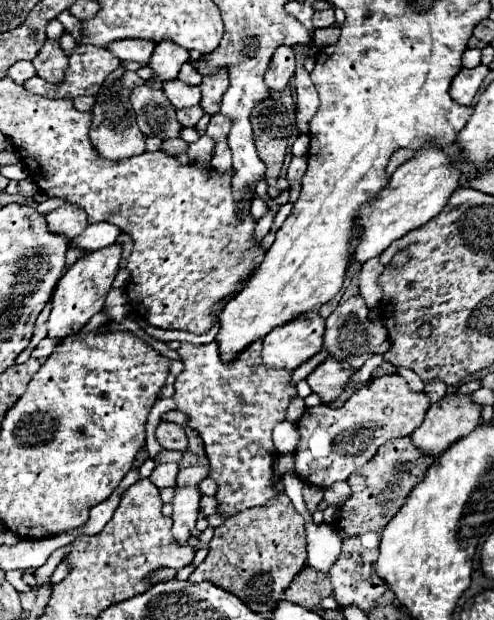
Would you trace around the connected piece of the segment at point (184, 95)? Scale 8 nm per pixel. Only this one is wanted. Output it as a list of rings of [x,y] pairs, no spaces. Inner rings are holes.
[[[180,79],[168,81],[168,83],[164,83],[162,87],[164,87],[166,97],[170,99],[170,103],[172,103],[176,109],[184,109],[184,107],[200,105],[200,99],[202,99],[200,87],[194,87],[194,85],[182,83]]]

